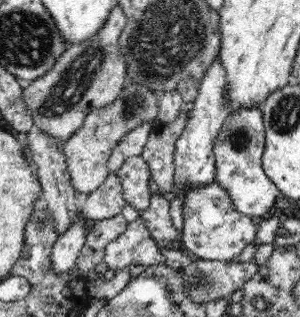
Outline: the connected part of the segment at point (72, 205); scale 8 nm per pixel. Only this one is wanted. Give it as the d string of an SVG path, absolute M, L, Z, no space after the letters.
M42 130L27 132L22 137L22 141L29 147L31 162L35 166L38 180L42 186L40 198L35 206L49 210L51 219L55 221L56 234L61 236L78 220L77 202L80 200L71 184L70 174L65 164L65 157L62 153L63 142L45 134Z

